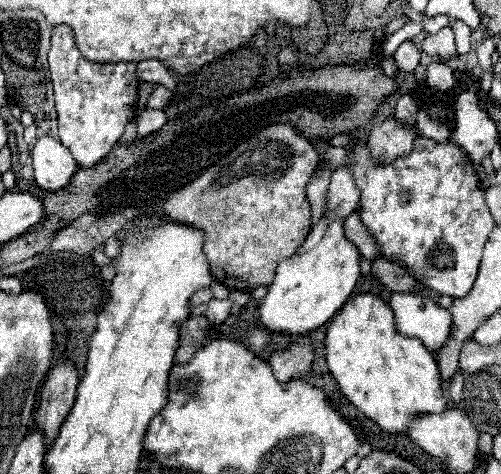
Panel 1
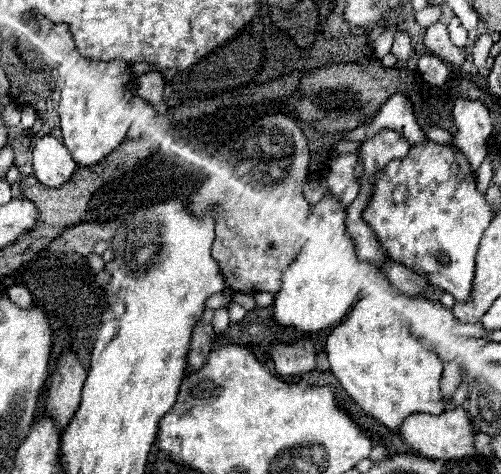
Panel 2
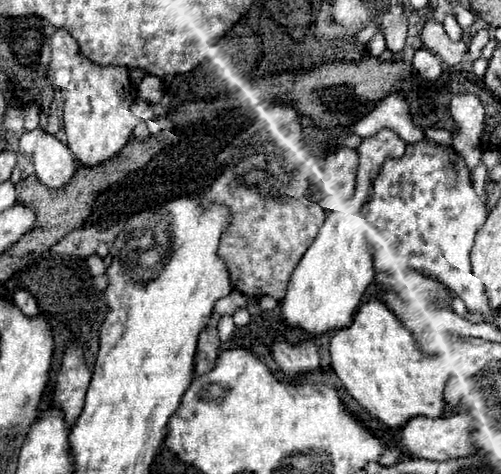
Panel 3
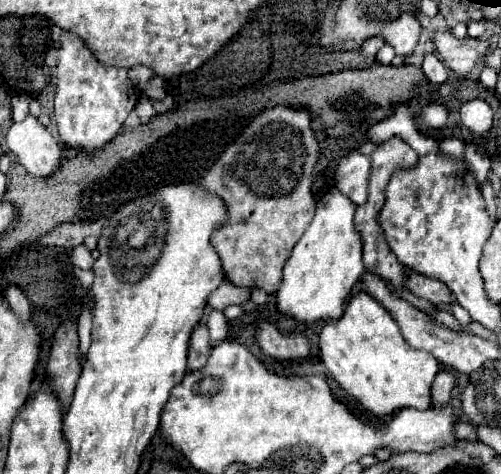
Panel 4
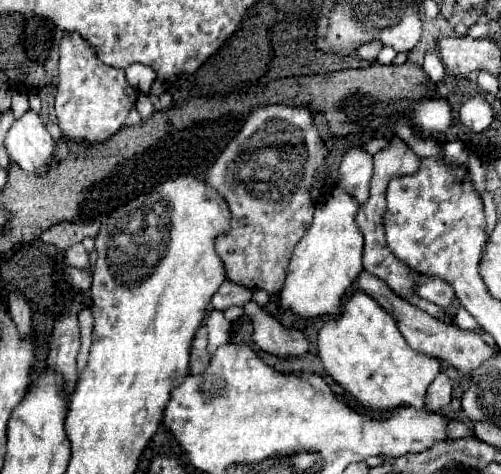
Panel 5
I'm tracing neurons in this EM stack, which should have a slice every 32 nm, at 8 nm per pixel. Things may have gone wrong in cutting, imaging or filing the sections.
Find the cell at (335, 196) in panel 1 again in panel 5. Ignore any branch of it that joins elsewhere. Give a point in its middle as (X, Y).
(355, 174)

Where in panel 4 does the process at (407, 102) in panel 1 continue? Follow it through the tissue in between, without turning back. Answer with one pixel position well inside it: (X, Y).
(403, 123)

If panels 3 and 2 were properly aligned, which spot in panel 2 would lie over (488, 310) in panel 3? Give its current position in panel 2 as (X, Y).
(479, 306)

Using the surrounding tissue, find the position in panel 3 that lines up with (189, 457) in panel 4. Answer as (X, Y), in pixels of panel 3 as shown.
(198, 464)

